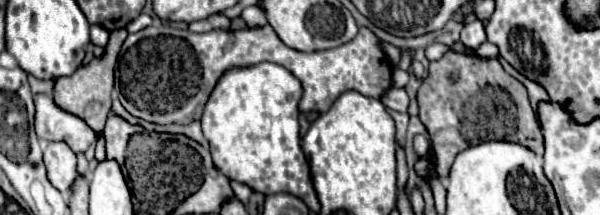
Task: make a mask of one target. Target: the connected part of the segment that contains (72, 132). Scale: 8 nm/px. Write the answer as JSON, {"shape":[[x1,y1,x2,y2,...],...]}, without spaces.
{"shape":[[36,94,34,104,36,104,34,126,36,126,38,138,62,140,76,154,86,152,88,146,96,142,94,130,90,130,90,126,82,118,56,106,52,94]]}

